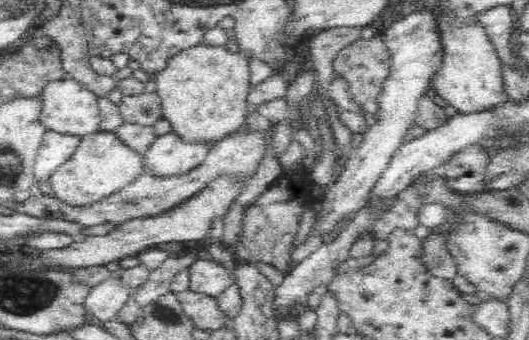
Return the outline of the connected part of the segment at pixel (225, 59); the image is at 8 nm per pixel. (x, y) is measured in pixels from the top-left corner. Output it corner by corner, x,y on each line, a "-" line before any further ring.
203,42
199,43
197,46
192,46
186,49
181,50
177,54
174,54
169,58
167,66
156,74
156,92
162,98
162,116
171,123
173,131
183,139
185,142
197,142
197,141
209,141
211,146
217,141
224,139
225,137
233,134
235,131
242,129
244,123
246,123
246,118
248,115
247,110
247,101
250,93
250,88
252,87
249,83
249,63
247,62
246,57
241,53
230,52
225,45
223,46
211,46

